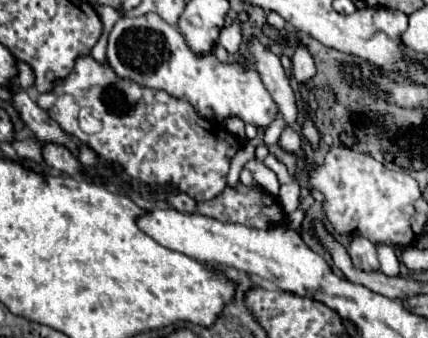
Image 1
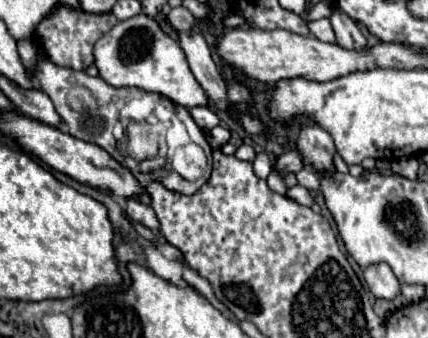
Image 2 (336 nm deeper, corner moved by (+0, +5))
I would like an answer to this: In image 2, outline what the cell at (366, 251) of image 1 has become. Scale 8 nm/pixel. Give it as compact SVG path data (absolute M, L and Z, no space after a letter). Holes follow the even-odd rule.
M373 264L365 268L365 282L375 298L393 300L401 292L401 284L387 264Z

